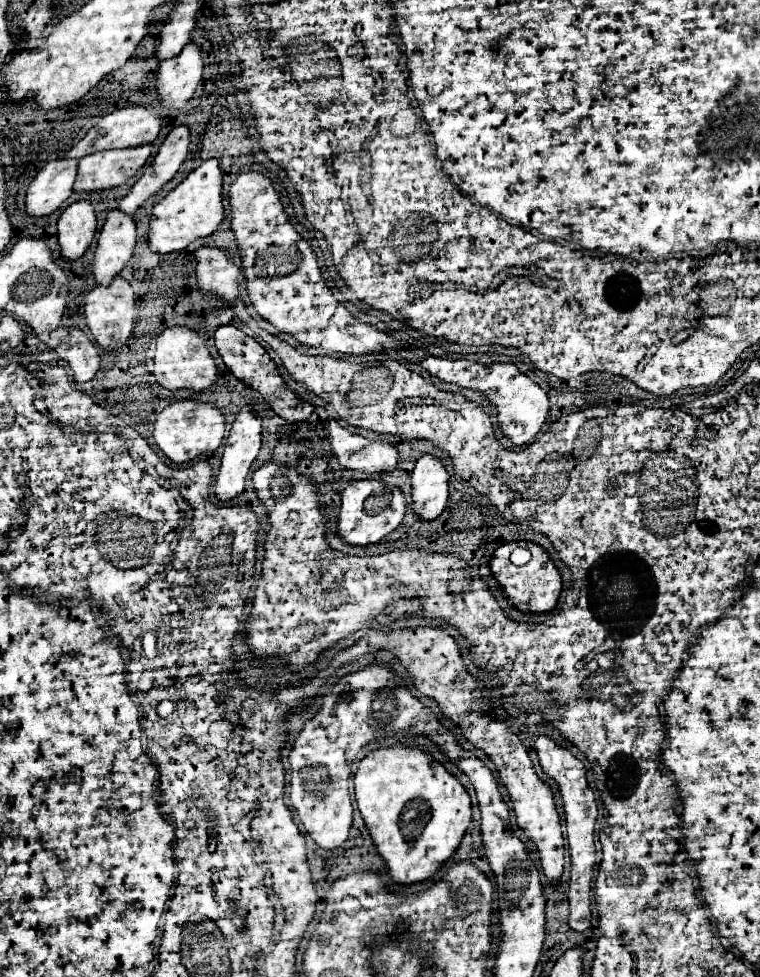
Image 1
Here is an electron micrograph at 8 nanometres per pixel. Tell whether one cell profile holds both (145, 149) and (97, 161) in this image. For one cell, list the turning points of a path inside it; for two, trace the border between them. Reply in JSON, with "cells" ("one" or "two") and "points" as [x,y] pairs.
{"cells":"one","points":[[121,156]]}

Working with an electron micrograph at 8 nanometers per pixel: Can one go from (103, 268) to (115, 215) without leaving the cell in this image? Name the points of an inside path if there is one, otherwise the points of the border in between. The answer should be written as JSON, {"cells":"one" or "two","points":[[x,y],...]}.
{"cells":"one","points":[[108,242]]}

